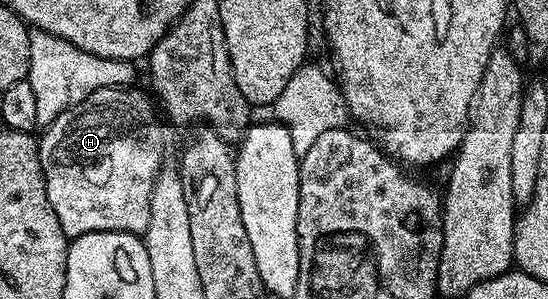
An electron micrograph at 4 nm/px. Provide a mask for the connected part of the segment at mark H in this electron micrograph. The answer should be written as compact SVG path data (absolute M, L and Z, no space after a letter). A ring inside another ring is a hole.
M113 88L95 91L80 105L73 106L63 111L61 115L48 128L40 134L39 148L41 150L41 166L47 187L47 199L59 219L59 227L63 227L66 237L72 239L88 233L136 233L143 235L151 219L151 193L155 187L155 179L162 172L161 165L161 129L157 126L157 117L153 114L151 106L145 102L141 93L136 93L136 88Z

